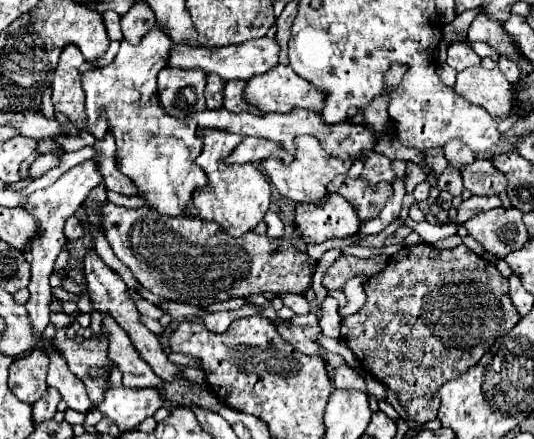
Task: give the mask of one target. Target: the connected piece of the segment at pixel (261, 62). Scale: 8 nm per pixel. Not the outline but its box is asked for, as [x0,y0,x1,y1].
[168,37,280,81]

